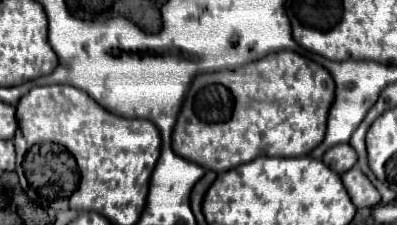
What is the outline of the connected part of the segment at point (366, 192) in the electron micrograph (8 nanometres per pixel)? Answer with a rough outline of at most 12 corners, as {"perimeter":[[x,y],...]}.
{"perimeter":[[352,167],[342,173],[356,207],[376,207],[378,189]]}

